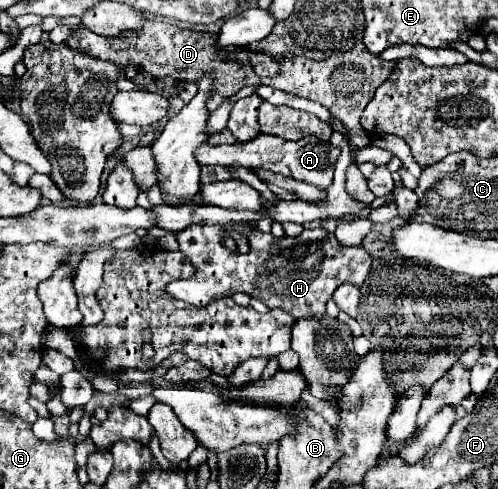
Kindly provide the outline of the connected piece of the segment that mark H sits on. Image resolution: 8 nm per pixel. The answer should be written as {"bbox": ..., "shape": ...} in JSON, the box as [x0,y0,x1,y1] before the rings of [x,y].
{"bbox":[166,225,372,319],"shape":[[[190,225],[188,229],[184,229],[176,235],[180,251],[192,261],[192,265],[196,267],[196,275],[190,279],[184,279],[184,281],[172,281],[166,289],[172,297],[178,297],[178,299],[198,307],[198,305],[210,303],[214,297],[224,297],[224,295],[234,295],[238,291],[244,291],[250,297],[258,297],[268,307],[280,307],[280,309],[288,311],[294,319],[312,317],[312,315],[322,317],[326,311],[326,301],[330,299],[330,295],[342,283],[352,283],[352,285],[360,287],[362,281],[366,279],[368,271],[370,271],[370,265],[372,265],[372,257],[362,247],[346,247],[326,229],[308,231],[308,233],[312,233],[312,239],[306,235],[278,239],[272,233],[254,231],[254,235],[248,239],[250,251],[244,255],[230,251],[223,245],[223,240],[229,237],[226,232],[231,232],[232,229],[250,233],[250,229],[244,225]]]}

